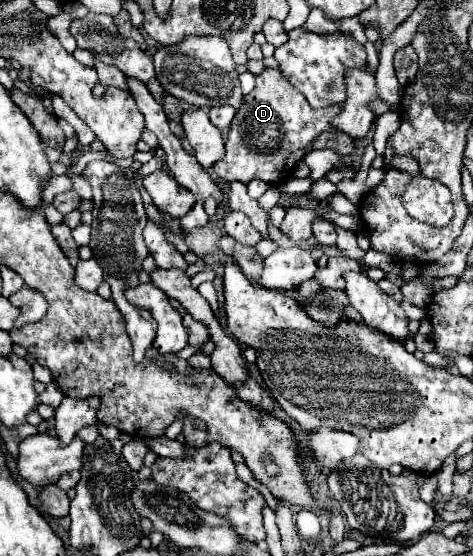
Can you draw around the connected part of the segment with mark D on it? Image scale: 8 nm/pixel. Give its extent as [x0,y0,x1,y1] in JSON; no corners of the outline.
[214,68,344,184]

